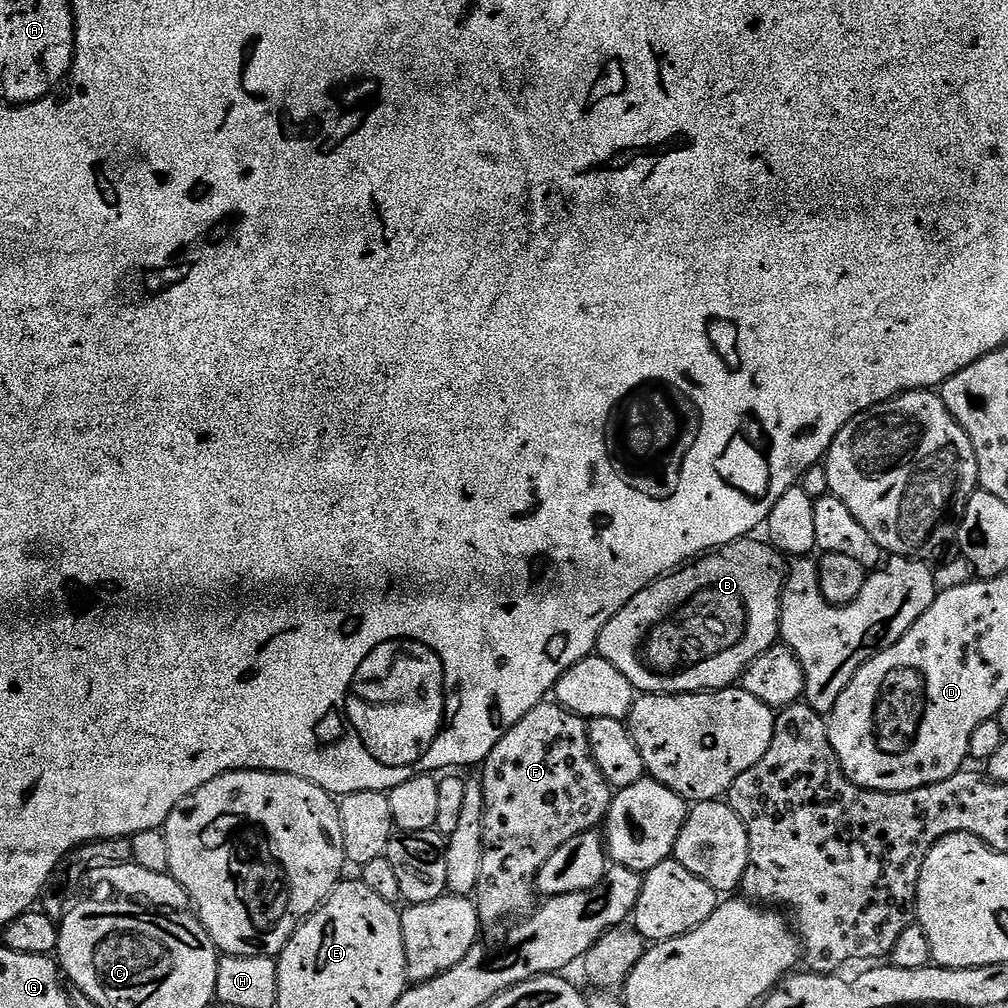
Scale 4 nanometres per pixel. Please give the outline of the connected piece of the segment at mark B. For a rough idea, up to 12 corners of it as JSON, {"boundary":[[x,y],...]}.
{"boundary":[[736,540],[596,640],[640,694],[733,687],[780,635],[786,572]]}

